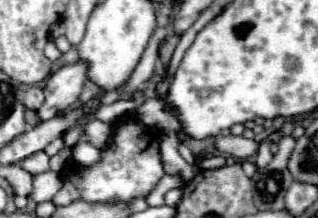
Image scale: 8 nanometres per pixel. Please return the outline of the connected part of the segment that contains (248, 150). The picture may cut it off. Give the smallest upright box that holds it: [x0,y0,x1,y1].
[216,133,256,161]

